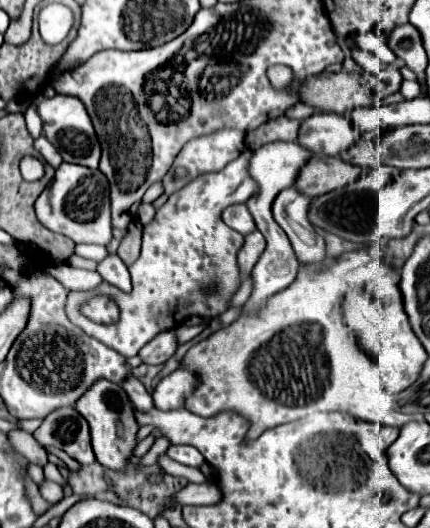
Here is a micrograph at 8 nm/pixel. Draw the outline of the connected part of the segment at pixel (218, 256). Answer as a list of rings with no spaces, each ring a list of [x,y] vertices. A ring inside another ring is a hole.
[[[245,151],[217,173],[195,177],[183,189],[171,193],[167,203],[157,209],[155,219],[143,227],[141,255],[129,267],[133,291],[125,293],[107,281],[99,285],[99,293],[109,293],[121,309],[121,319],[115,325],[95,325],[79,313],[79,305],[91,291],[69,291],[65,305],[69,321],[123,357],[133,357],[153,337],[177,327],[189,315],[217,317],[225,313],[239,289],[237,251],[245,239],[221,221],[221,213],[229,205],[245,203],[255,193],[255,181],[247,177],[247,157],[251,157],[251,151]],[[209,287],[211,295],[203,293]]]

